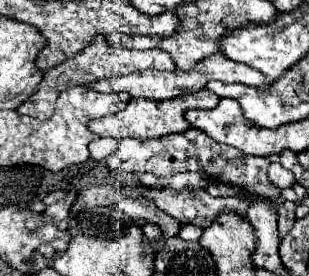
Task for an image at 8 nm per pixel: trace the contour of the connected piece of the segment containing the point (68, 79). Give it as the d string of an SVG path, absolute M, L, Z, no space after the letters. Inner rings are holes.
M98 35L90 47L86 47L82 53L78 53L76 57L56 65L54 69L48 69L44 73L44 79L38 87L38 91L24 101L16 111L22 115L32 115L36 119L48 119L54 113L54 103L58 99L58 95L74 85L88 85L92 81L100 81L100 79L108 79L108 77L118 77L118 75L128 75L132 71L144 71L144 69L158 69L158 71L174 71L174 61L170 57L170 53L162 51L162 49L152 49L152 51L132 51L126 49L124 45L108 45L104 35Z

